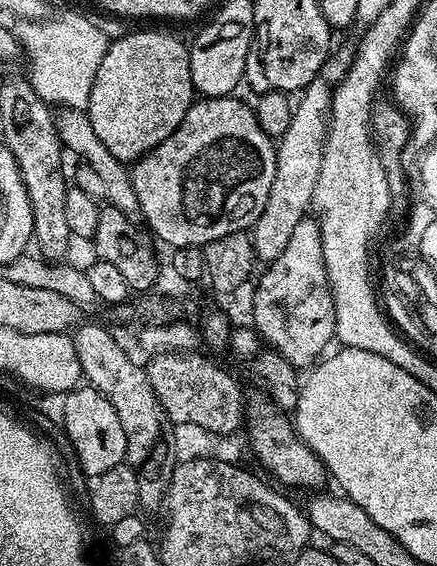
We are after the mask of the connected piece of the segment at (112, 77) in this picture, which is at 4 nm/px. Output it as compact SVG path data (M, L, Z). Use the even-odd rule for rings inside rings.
M135 31L132 35L123 35L120 39L112 38L107 45L105 57L101 57L101 69L93 81L89 101L85 108L93 133L101 140L101 145L109 149L114 159L124 165L134 164L155 147L165 141L181 125L185 113L191 108L197 92L191 80L188 44L182 43L175 35L166 35L163 31Z

